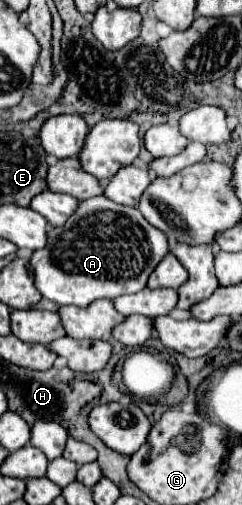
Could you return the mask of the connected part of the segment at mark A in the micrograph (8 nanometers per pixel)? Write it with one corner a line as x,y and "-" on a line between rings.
100,194
98,198
88,198
86,202
80,200
78,210
66,220
64,226
50,228
46,246
42,250
34,250
30,258
30,266
34,270
34,286
44,298
54,300
60,306
74,304
84,308
98,298
112,300
122,294
140,292
146,286
146,280
152,274
152,270
166,254
168,254
166,236
158,232
154,226
150,226
136,208
116,204
108,200
104,194

